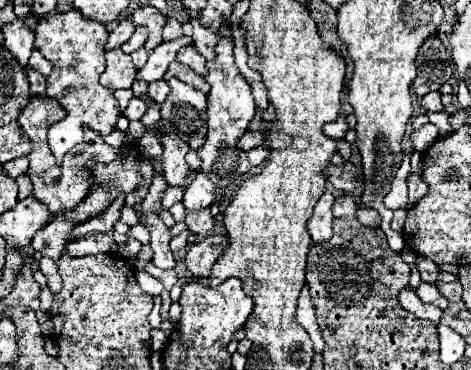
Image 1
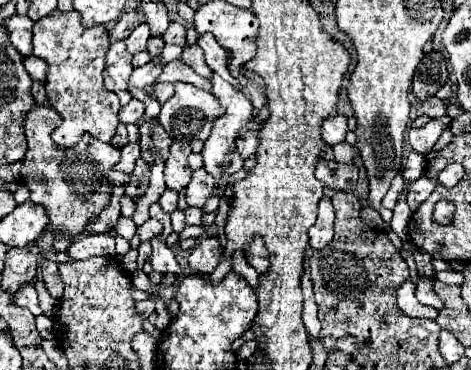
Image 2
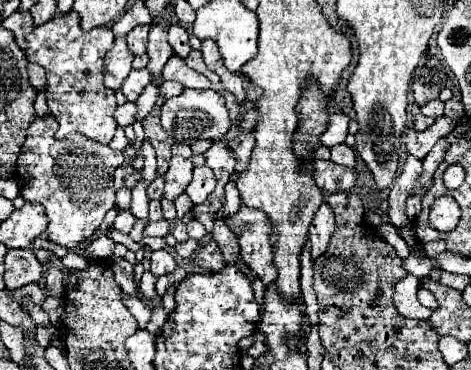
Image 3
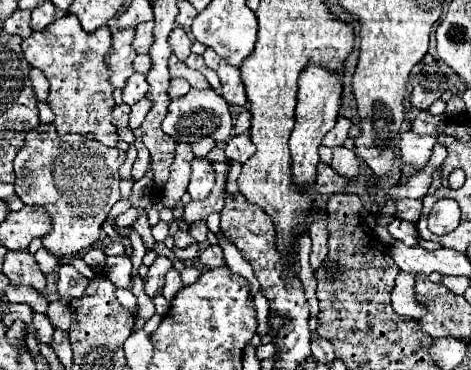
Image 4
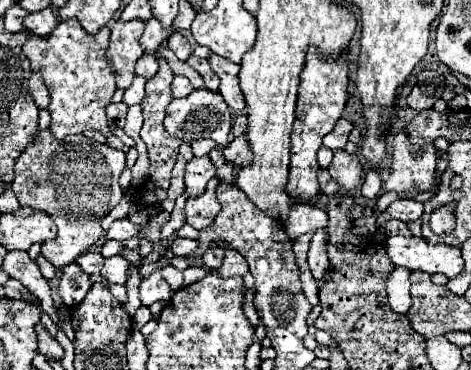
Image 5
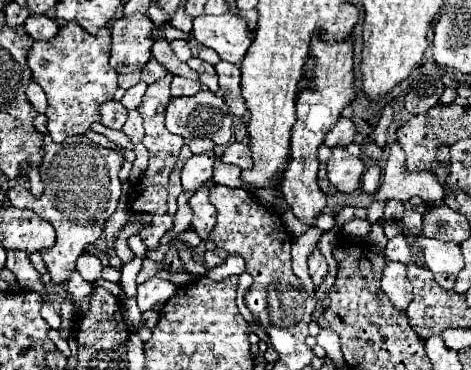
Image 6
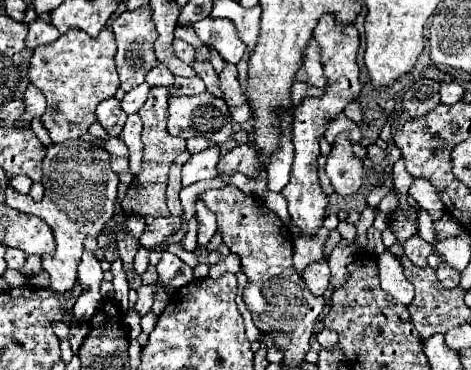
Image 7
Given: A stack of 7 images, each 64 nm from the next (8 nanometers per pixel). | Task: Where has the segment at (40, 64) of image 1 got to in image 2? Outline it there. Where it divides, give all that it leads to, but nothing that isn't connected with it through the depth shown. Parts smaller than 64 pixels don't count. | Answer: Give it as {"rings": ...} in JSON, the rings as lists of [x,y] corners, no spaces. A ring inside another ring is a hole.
{"rings":[[[30,56],[30,58],[24,60],[24,66],[26,66],[26,70],[28,70],[28,74],[30,74],[30,78],[32,78],[34,82],[44,82],[44,80],[46,80],[46,70],[48,70],[48,68],[42,64],[40,58]]]}

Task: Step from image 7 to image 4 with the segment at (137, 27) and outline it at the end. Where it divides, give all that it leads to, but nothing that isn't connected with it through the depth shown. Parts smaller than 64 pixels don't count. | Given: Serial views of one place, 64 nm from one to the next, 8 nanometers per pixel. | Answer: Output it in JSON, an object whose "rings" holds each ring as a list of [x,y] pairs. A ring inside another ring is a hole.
{"rings":[[[134,28],[112,30],[112,48],[108,54],[108,68],[110,68],[110,82],[116,88],[122,88],[126,80],[134,74],[134,68],[132,68],[132,62],[136,58],[136,50],[132,48],[134,36],[136,36]]]}

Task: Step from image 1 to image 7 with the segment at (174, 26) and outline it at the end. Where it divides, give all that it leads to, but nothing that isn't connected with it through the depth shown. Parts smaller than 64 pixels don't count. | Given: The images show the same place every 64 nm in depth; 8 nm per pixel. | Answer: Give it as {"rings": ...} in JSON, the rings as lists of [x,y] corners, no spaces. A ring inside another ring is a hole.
{"rings":[[[174,40],[174,52],[176,52],[176,56],[178,56],[182,62],[186,62],[188,66],[192,66],[194,60],[196,60],[196,50],[194,50],[194,46],[190,46],[190,44],[184,42],[184,40]]]}

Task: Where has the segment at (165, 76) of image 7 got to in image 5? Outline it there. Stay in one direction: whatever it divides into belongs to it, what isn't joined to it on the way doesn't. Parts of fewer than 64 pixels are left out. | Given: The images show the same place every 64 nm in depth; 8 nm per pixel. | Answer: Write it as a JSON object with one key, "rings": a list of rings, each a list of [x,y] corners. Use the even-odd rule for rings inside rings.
{"rings":[[[146,54],[136,62],[136,74],[142,78],[152,78],[158,72],[158,60],[154,54]]]}

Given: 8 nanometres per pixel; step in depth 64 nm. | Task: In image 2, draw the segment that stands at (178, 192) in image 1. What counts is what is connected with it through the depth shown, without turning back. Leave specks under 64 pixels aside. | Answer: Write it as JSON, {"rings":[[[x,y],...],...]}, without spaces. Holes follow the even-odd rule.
{"rings":[[[166,190],[162,196],[160,196],[160,206],[166,214],[172,214],[176,210],[176,202],[178,202],[178,194],[172,192],[172,190]]]}

